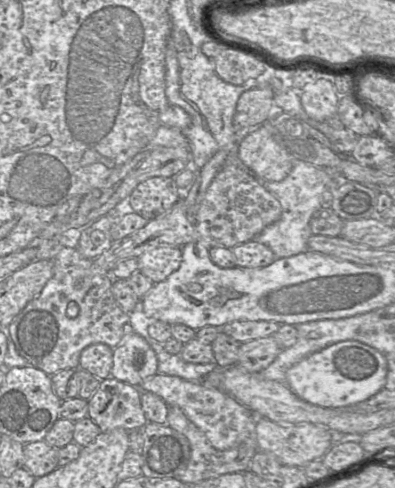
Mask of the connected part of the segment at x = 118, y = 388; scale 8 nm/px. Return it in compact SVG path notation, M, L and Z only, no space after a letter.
M109 377L103 379L98 389L87 399L88 418L93 420L102 432L114 429L132 431L148 423L141 406L141 389Z

